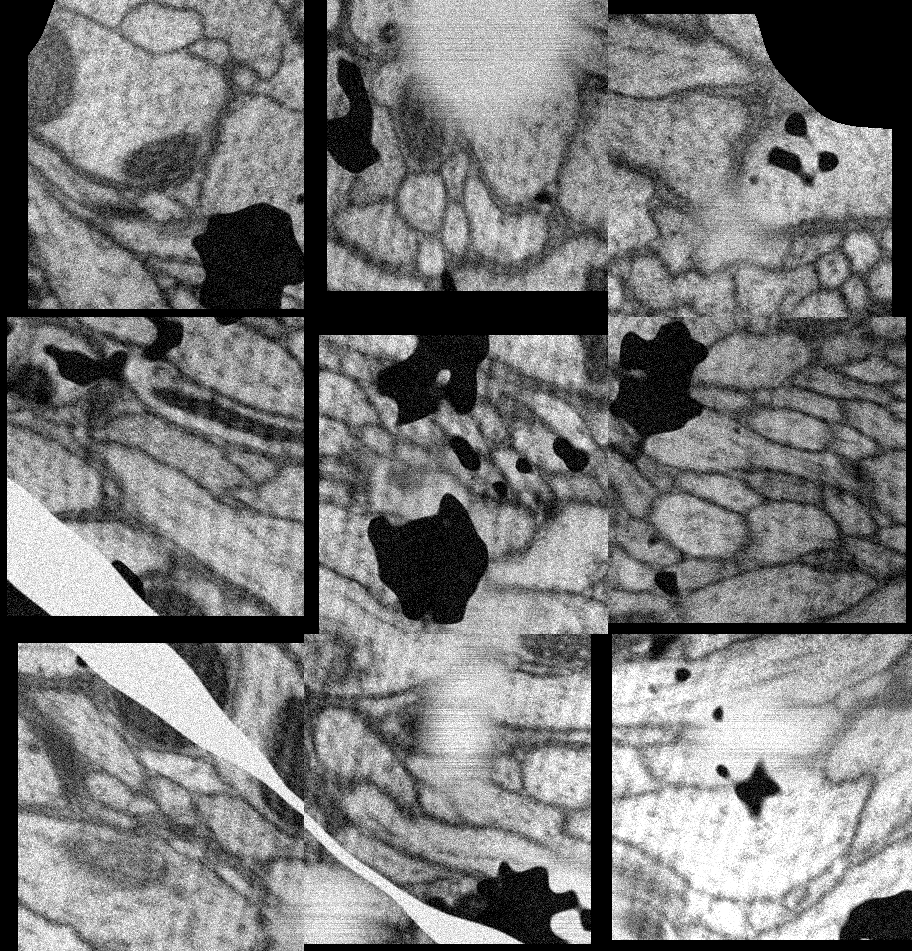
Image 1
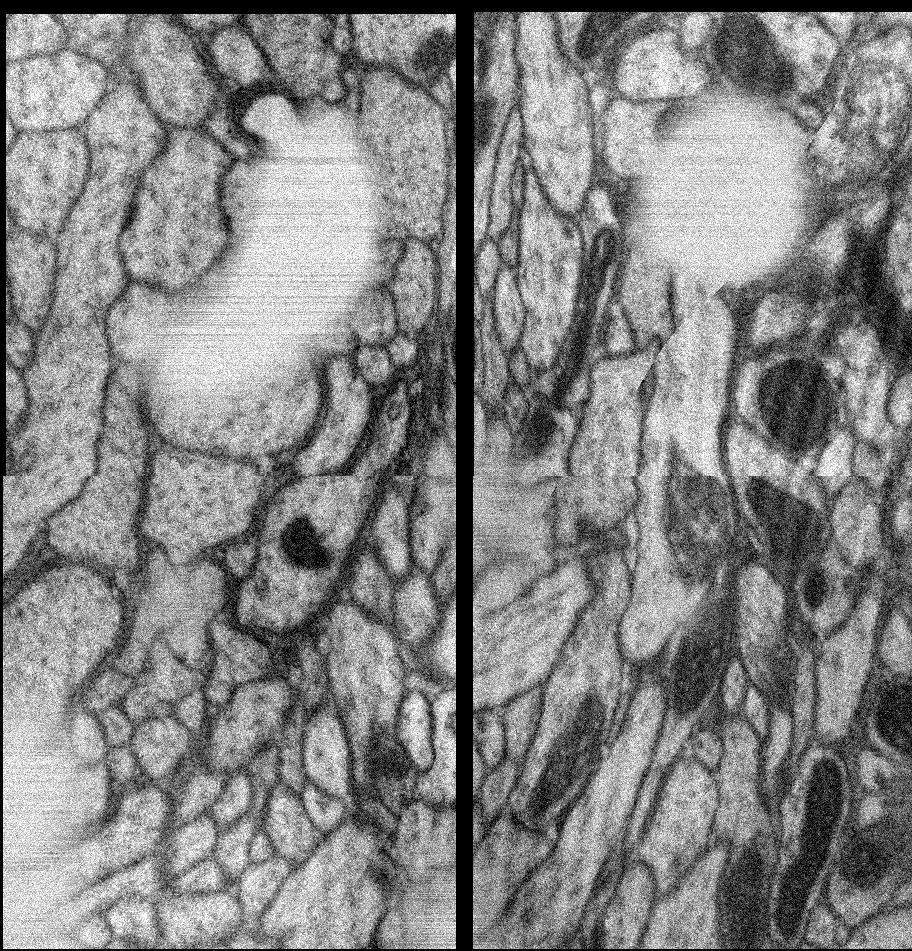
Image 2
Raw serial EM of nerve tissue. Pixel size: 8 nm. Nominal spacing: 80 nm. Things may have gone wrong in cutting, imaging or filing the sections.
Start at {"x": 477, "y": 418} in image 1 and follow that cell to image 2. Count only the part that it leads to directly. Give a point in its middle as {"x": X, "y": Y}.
{"x": 438, "y": 465}

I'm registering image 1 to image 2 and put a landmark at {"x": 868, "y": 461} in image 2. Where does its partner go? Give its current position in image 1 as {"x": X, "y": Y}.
{"x": 175, "y": 799}

